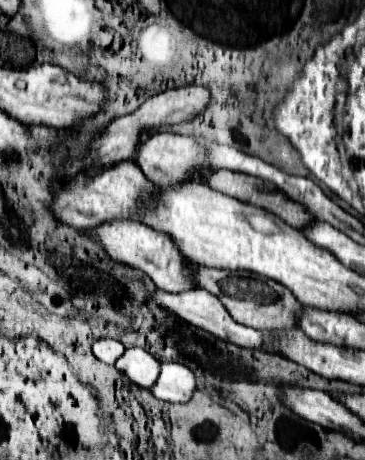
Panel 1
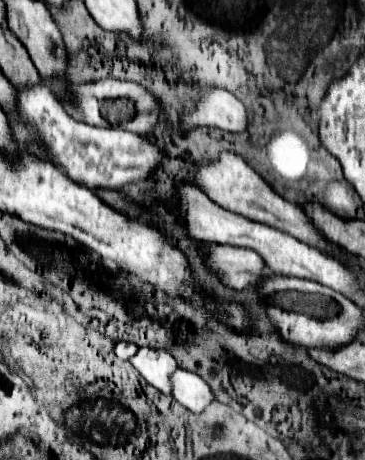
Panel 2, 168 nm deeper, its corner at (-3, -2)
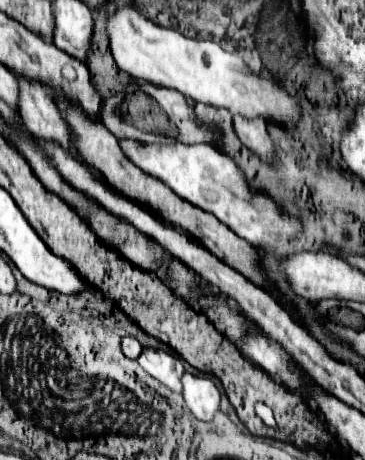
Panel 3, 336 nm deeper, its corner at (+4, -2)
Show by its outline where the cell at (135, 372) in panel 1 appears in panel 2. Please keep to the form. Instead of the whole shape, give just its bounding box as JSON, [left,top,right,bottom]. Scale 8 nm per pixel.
[129,347,177,395]

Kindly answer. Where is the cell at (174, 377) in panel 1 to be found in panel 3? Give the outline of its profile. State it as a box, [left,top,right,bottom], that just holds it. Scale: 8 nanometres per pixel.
[182,373,220,421]

